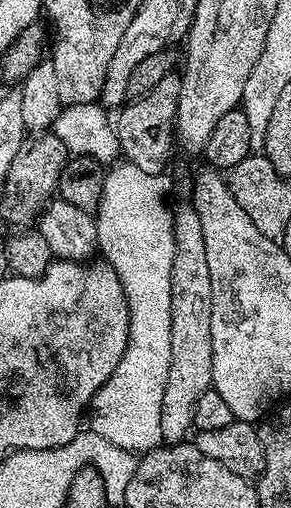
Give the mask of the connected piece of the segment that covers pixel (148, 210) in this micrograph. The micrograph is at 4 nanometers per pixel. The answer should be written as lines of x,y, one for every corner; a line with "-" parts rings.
125,161
111,166
105,172
102,180
102,196
100,197
100,205
96,212
98,251
101,258
109,263
120,277
122,288
128,301
130,328
128,329
128,345
124,349
124,357
120,357
120,365
116,365
112,377
108,377
108,381
104,381
102,388
92,397
88,408
88,427
89,430
94,431
100,437
104,437
104,441
112,441
112,445
120,445
120,449
135,453
152,451
163,442
162,434
160,433
160,409
164,401
164,385
168,381
168,365
170,364
170,354
172,353
172,309
170,306
172,305
172,261
176,253
176,245
174,244
174,213
171,204
168,205
162,200
162,195
166,195
170,191
170,179
168,176
169,174
166,173
160,175
156,173
144,173
144,169
136,169
136,165

